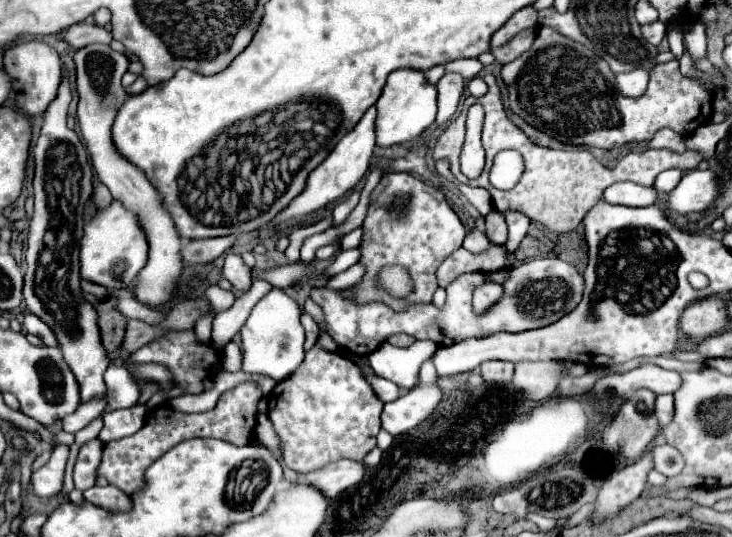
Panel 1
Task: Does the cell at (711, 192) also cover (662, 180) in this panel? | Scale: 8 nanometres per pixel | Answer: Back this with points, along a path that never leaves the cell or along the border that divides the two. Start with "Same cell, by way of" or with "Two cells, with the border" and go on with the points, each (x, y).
Two cells, with the border (667, 193), (671, 193), (675, 189), (675, 186), (679, 184), (685, 172)

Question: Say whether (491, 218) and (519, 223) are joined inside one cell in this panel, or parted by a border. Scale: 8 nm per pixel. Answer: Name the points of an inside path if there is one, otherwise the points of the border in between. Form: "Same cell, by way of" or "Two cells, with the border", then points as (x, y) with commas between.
Two cells, with the border (503, 213), (503, 216), (505, 217), (505, 222), (508, 226), (508, 236), (505, 245)

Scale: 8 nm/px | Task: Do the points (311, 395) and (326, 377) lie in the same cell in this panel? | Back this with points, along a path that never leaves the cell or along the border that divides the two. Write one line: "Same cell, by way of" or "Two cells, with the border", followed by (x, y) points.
Same cell, by way of (320, 388)

